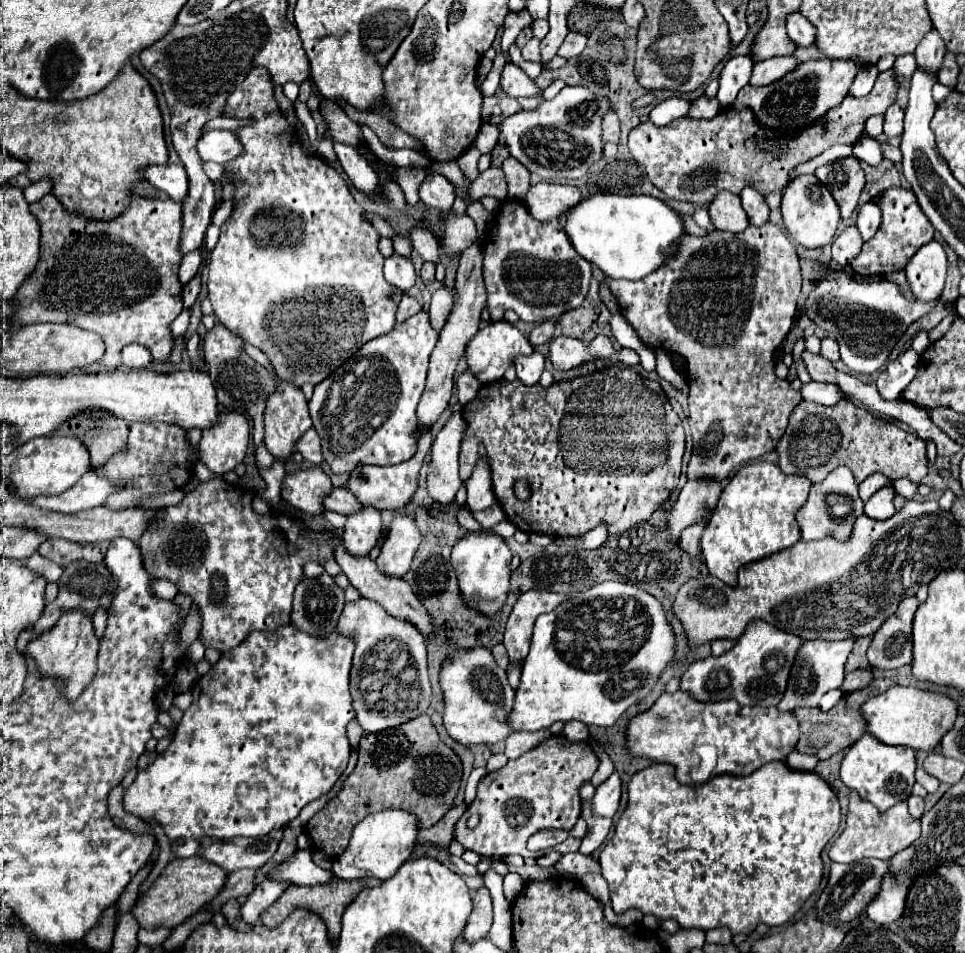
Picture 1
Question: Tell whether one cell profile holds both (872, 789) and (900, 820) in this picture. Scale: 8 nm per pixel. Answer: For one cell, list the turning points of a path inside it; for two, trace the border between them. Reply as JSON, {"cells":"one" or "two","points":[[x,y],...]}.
{"cells":"two","points":[[851,791],[857,792],[860,798],[863,798],[863,801],[871,802],[880,812],[892,809],[892,806],[900,802],[907,803]]}

